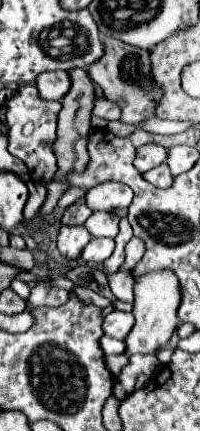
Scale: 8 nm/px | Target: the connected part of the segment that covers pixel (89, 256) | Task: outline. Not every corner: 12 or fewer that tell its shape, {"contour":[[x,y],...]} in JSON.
{"contour":[[92,238],[82,260],[102,264],[114,250],[114,240]]}

